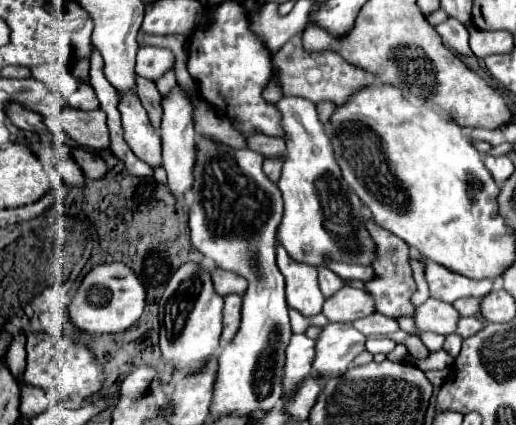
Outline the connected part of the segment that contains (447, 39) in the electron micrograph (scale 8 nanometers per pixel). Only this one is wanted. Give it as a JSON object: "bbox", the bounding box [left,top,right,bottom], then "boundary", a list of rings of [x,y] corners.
{"bbox":[434,18,472,56],"boundary":[[[448,18],[448,20],[440,22],[440,24],[434,26],[434,28],[436,28],[436,32],[442,36],[442,40],[444,40],[446,46],[450,46],[450,48],[454,48],[456,52],[466,54],[466,56],[472,54],[472,50],[468,48],[468,30],[466,30],[458,20]]]}

